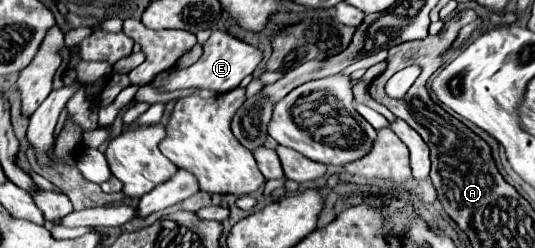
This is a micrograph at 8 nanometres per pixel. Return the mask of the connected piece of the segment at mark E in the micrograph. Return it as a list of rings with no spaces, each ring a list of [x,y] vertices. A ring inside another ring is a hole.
[[[214,31],[202,47],[204,47],[204,53],[194,65],[190,65],[186,69],[170,69],[170,71],[158,73],[152,81],[152,87],[156,87],[156,89],[164,87],[166,91],[200,87],[200,89],[212,89],[212,91],[218,91],[218,93],[226,93],[230,89],[238,87],[244,77],[252,75],[254,69],[258,67],[258,63],[262,61],[262,57],[264,57],[260,49],[224,33],[224,31]]]

